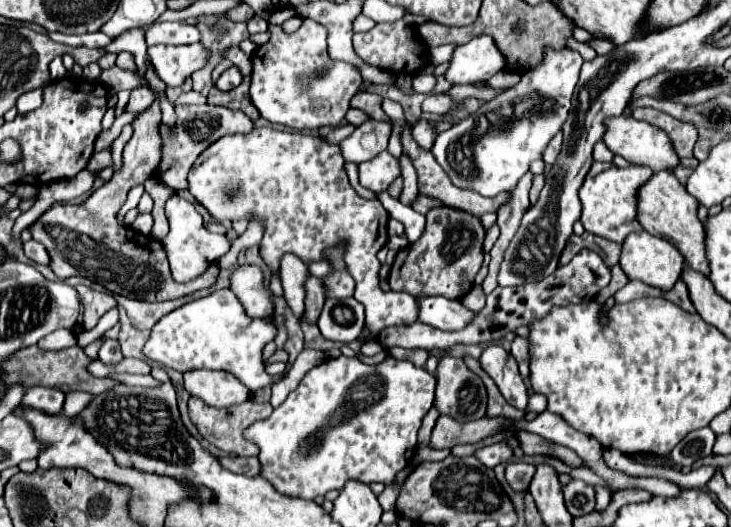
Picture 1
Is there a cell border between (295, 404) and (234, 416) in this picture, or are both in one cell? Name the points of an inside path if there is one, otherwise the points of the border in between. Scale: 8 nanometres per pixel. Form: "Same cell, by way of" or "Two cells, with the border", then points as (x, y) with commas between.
Two cells, with the border (258, 457), (258, 445), (246, 440), (244, 432), (254, 422), (269, 418), (275, 408)

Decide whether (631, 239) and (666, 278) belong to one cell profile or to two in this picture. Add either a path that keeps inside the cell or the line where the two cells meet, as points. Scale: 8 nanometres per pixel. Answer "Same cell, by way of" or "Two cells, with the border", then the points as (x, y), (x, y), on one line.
Same cell, by way of (649, 248), (658, 274)

